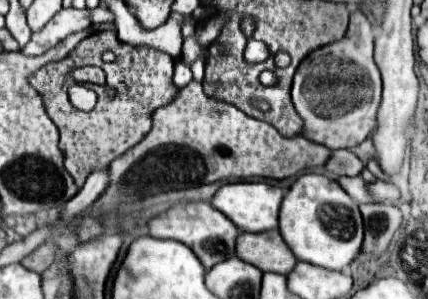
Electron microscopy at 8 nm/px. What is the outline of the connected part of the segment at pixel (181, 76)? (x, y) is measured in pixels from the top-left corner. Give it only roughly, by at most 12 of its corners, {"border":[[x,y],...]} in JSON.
{"border":[[177,62],[173,84],[177,90],[191,82],[191,68]]}

